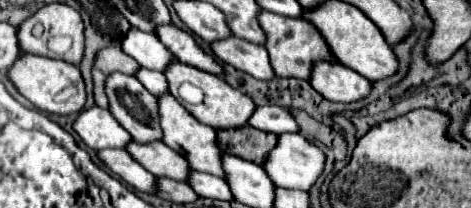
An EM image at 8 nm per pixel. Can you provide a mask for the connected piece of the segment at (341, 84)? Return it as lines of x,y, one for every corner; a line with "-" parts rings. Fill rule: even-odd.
315,64
309,80
331,102
357,102
371,94
373,84
343,64

